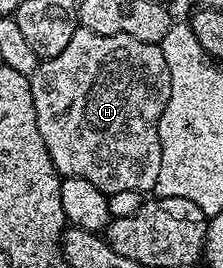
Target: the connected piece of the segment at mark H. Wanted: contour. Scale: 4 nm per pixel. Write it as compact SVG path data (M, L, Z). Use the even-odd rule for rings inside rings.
M82 27L76 28L73 39L69 39L65 51L56 57L48 57L34 73L30 74L31 94L33 95L33 111L37 115L37 131L41 131L41 139L45 143L45 151L49 151L49 159L53 159L53 167L60 178L76 177L93 183L97 191L105 194L117 191L137 191L147 195L154 190L157 175L161 175L161 139L159 138L159 120L165 111L165 103L169 103L171 80L169 79L169 63L165 63L162 44L154 41L133 39L129 35L97 35Z

